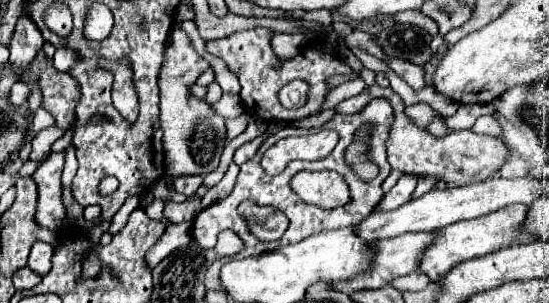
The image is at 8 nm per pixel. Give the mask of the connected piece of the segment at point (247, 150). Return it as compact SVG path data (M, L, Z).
M259 135L259 137L255 137L253 141L249 141L249 143L245 143L245 145L241 145L237 151L235 151L235 155L233 155L233 161L235 163L245 163L247 161L247 157L251 157L253 153L255 153L255 149L263 143L267 139L267 135Z

